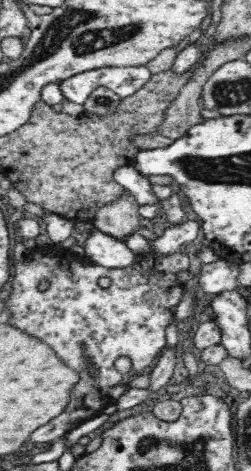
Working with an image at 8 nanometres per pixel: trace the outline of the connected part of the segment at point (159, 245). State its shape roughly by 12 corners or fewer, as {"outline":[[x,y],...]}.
{"outline":[[189,220],[167,227],[152,242],[154,251],[167,257],[180,252],[197,237],[200,226]]}

